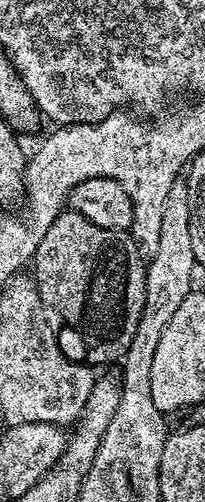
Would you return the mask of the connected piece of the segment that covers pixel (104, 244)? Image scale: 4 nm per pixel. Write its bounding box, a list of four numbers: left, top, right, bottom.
[33,209,147,363]

